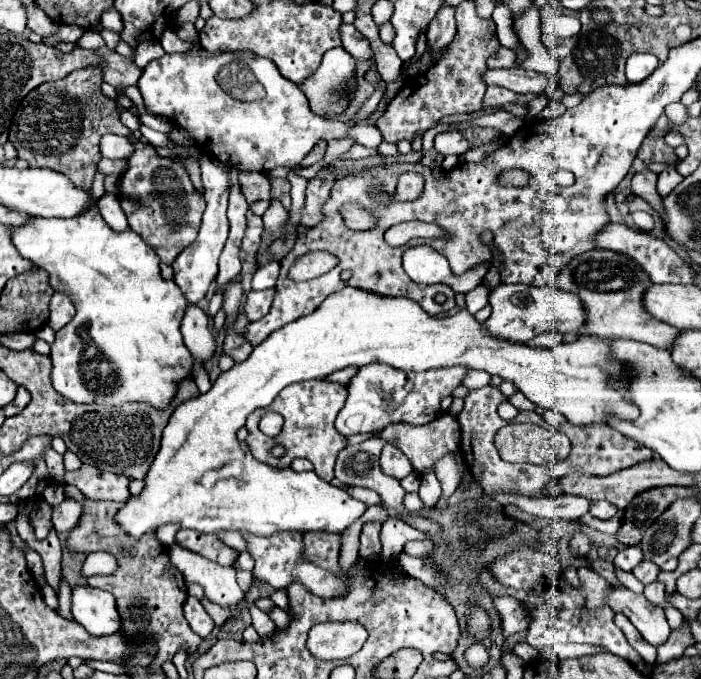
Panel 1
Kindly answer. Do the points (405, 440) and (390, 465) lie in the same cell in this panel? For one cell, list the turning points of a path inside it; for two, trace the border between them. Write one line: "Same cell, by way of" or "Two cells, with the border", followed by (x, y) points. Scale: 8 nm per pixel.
Two cells, with the border (385, 442), (393, 442), (397, 449), (404, 452), (412, 465), (413, 471)

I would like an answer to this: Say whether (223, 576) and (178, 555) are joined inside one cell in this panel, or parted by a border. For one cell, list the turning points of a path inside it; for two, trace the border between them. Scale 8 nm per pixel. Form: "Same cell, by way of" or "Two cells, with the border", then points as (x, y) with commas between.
Same cell, by way of (201, 578)

